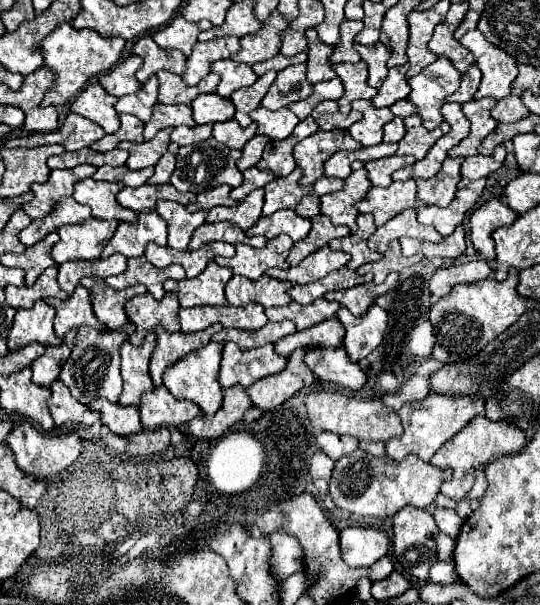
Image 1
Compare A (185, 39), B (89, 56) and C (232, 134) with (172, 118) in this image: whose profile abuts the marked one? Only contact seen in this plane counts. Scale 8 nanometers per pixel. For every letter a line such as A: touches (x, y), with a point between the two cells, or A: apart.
A: apart
B: apart
C: apart

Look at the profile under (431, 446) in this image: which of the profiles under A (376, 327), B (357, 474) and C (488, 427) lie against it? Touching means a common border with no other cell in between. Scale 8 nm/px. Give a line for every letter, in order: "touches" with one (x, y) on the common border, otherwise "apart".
A: apart
B: touches (405, 457)
C: touches (454, 436)

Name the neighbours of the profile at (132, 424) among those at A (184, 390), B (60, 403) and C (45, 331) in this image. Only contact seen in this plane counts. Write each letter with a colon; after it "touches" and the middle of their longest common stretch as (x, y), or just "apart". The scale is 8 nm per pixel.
A: apart
B: touches (94, 411)
C: apart

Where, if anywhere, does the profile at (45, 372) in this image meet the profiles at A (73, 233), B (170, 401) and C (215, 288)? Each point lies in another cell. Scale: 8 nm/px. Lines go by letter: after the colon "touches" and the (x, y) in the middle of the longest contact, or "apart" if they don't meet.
A: apart
B: apart
C: apart

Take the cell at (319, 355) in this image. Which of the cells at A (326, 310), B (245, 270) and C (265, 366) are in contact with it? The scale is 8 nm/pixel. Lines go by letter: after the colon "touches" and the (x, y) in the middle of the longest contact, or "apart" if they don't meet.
A: apart
B: apart
C: apart

